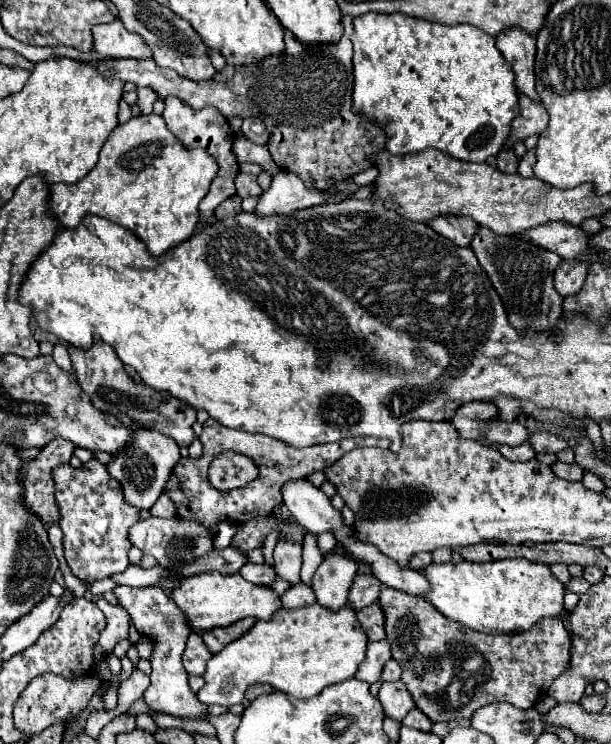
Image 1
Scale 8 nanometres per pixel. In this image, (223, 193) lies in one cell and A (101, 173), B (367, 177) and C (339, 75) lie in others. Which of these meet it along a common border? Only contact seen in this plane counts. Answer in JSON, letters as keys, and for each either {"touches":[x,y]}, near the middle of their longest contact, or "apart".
{"A":{"touches":[190,149]},"B":"apart","C":{"touches":[197,108]}}

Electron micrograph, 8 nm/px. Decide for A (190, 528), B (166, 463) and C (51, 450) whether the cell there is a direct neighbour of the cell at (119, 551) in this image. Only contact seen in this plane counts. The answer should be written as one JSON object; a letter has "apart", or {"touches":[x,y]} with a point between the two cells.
{"A":{"touches":[128,533]},"B":{"touches":[121,489]},"C":{"touches":[55,490]}}

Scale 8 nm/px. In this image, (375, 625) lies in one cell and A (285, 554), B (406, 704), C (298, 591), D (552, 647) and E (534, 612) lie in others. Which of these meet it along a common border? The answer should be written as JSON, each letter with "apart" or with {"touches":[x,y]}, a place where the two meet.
{"A":"apart","B":"apart","C":"apart","D":{"touches":[383,617]},"E":"apart"}

